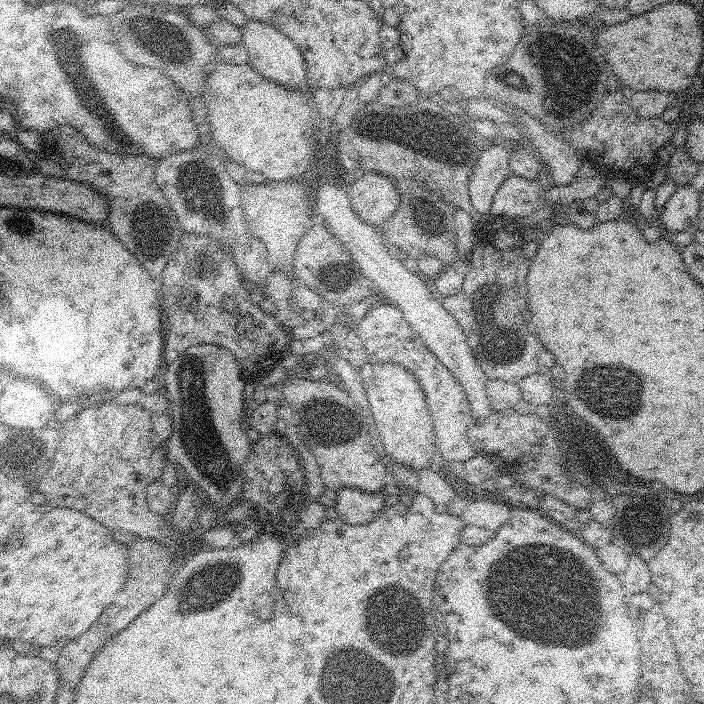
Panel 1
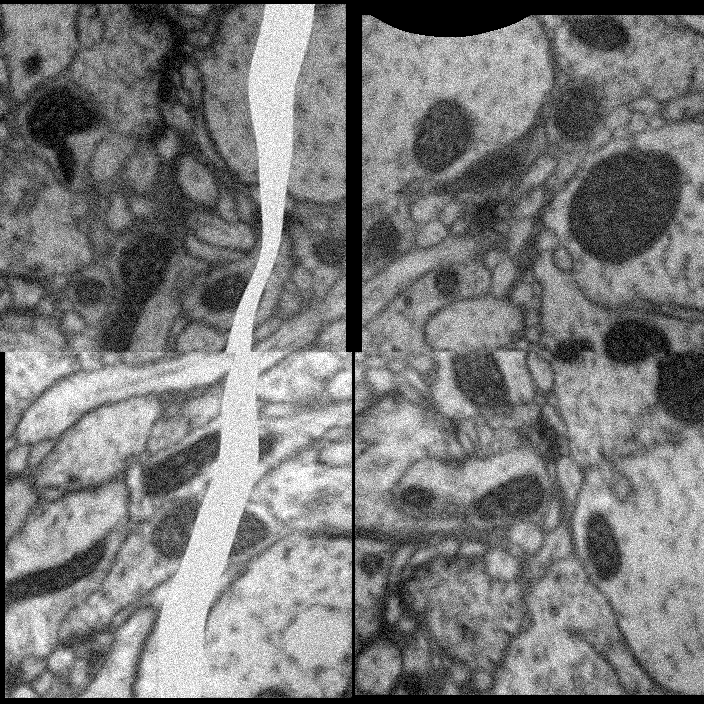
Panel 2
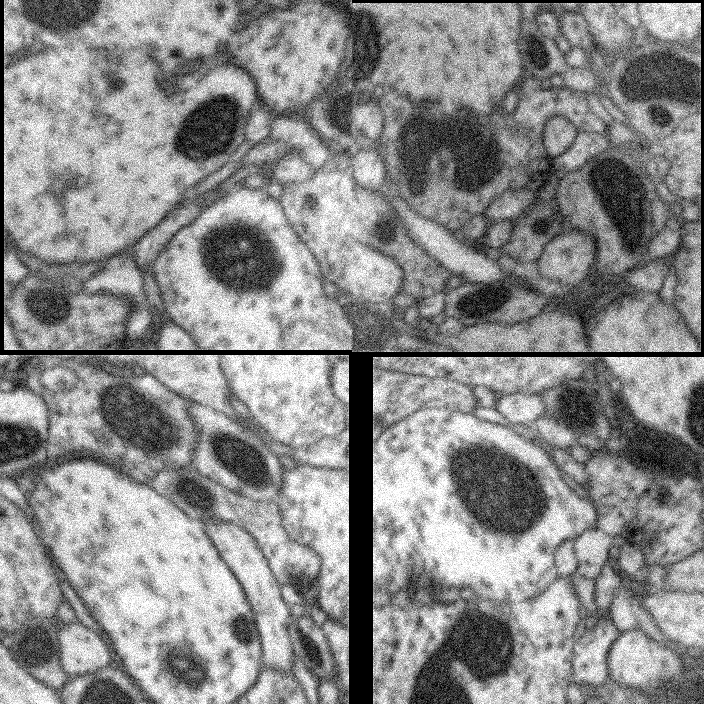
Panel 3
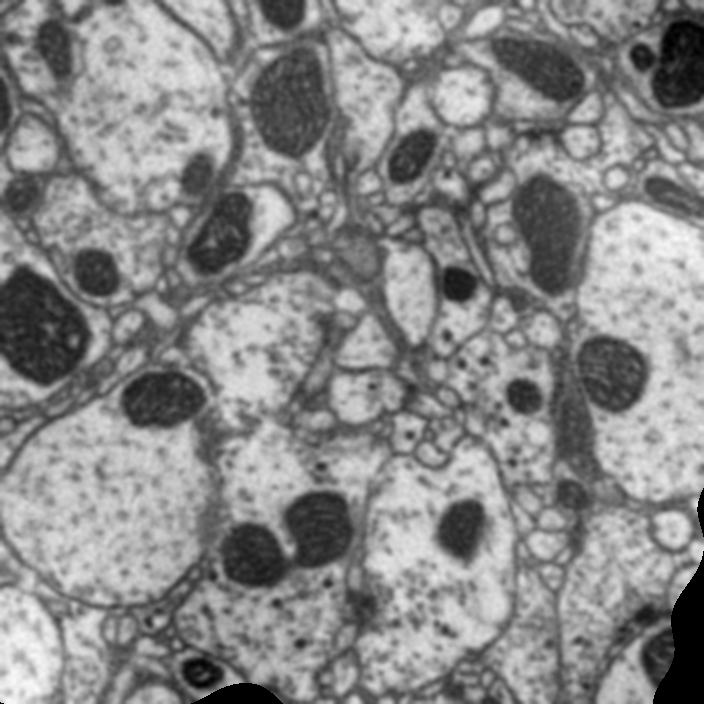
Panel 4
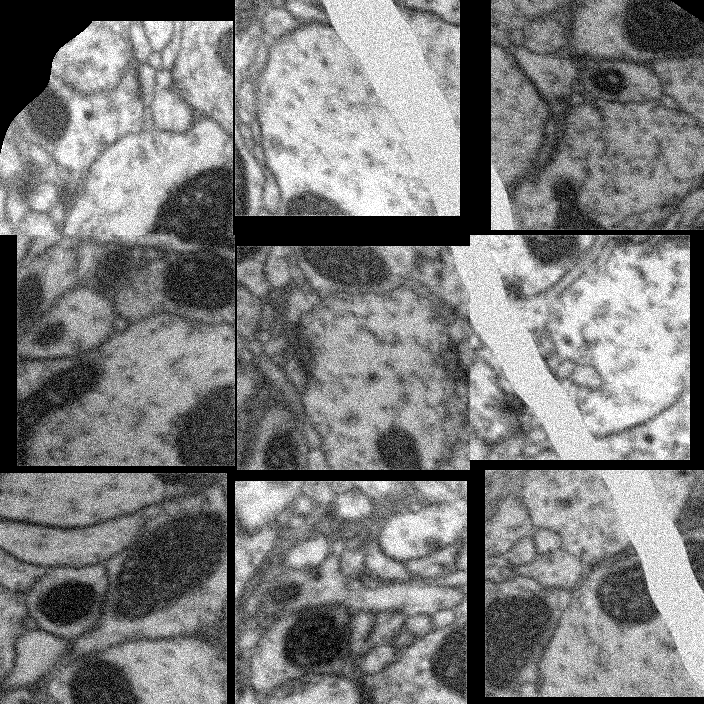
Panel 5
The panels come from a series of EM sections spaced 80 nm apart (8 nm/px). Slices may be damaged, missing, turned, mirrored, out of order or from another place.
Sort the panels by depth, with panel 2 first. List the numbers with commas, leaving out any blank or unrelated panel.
2, 1, 3, 4, 5

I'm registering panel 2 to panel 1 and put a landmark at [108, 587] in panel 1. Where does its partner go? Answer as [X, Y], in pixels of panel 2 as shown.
[581, 638]

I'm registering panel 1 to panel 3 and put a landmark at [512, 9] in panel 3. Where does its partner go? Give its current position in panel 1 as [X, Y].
[618, 237]

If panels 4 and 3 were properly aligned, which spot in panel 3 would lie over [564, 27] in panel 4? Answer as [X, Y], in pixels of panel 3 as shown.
[667, 178]

